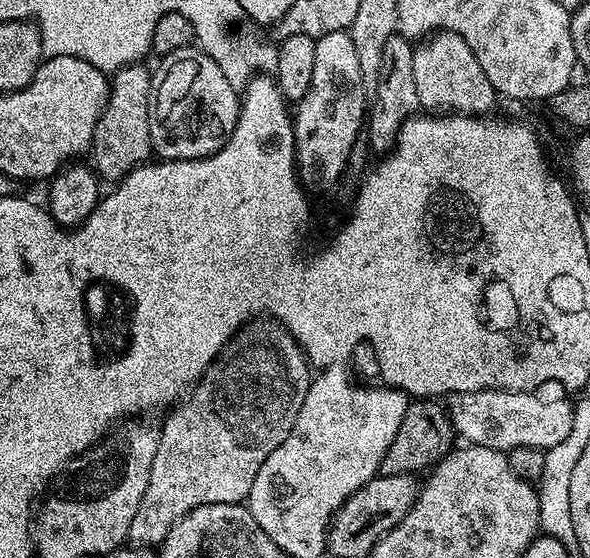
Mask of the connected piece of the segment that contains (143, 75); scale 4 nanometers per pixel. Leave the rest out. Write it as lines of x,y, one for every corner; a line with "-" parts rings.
144,64
122,66
110,78
108,103
94,128
91,161
101,179
119,180
153,157
150,140
150,112
154,93
154,74

